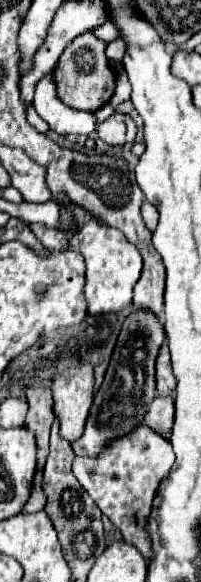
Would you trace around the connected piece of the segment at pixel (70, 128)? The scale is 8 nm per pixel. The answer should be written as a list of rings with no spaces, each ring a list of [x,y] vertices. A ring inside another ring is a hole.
[[[52,75],[45,76],[35,91],[35,101],[33,107],[37,115],[49,123],[49,127],[59,133],[59,135],[91,135],[97,129],[97,119],[95,113],[83,113],[83,111],[73,111],[71,107],[65,107],[55,95],[55,88],[52,83]]]

